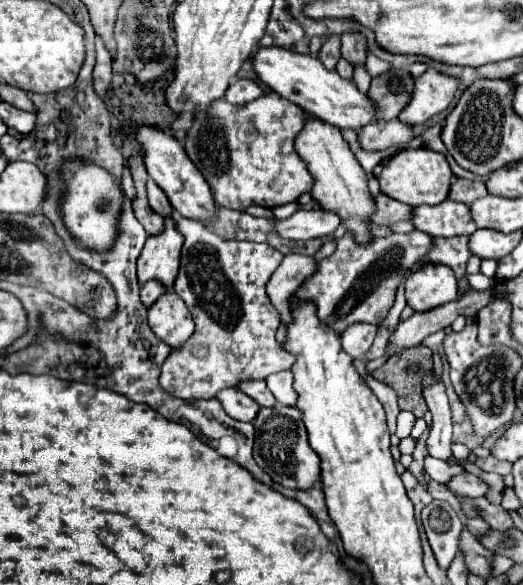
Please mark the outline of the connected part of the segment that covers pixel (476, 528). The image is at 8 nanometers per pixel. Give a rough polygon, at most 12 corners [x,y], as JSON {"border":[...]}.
{"border":[[480,517],[468,519],[466,527],[474,537],[490,529]]}

